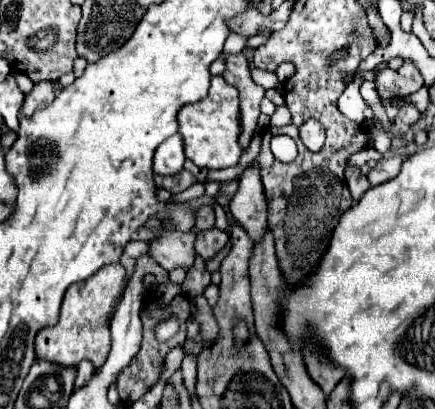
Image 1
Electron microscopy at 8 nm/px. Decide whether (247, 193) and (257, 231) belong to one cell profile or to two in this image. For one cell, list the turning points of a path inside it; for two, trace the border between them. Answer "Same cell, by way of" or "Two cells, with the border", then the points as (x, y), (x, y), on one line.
Same cell, by way of (245, 223)

